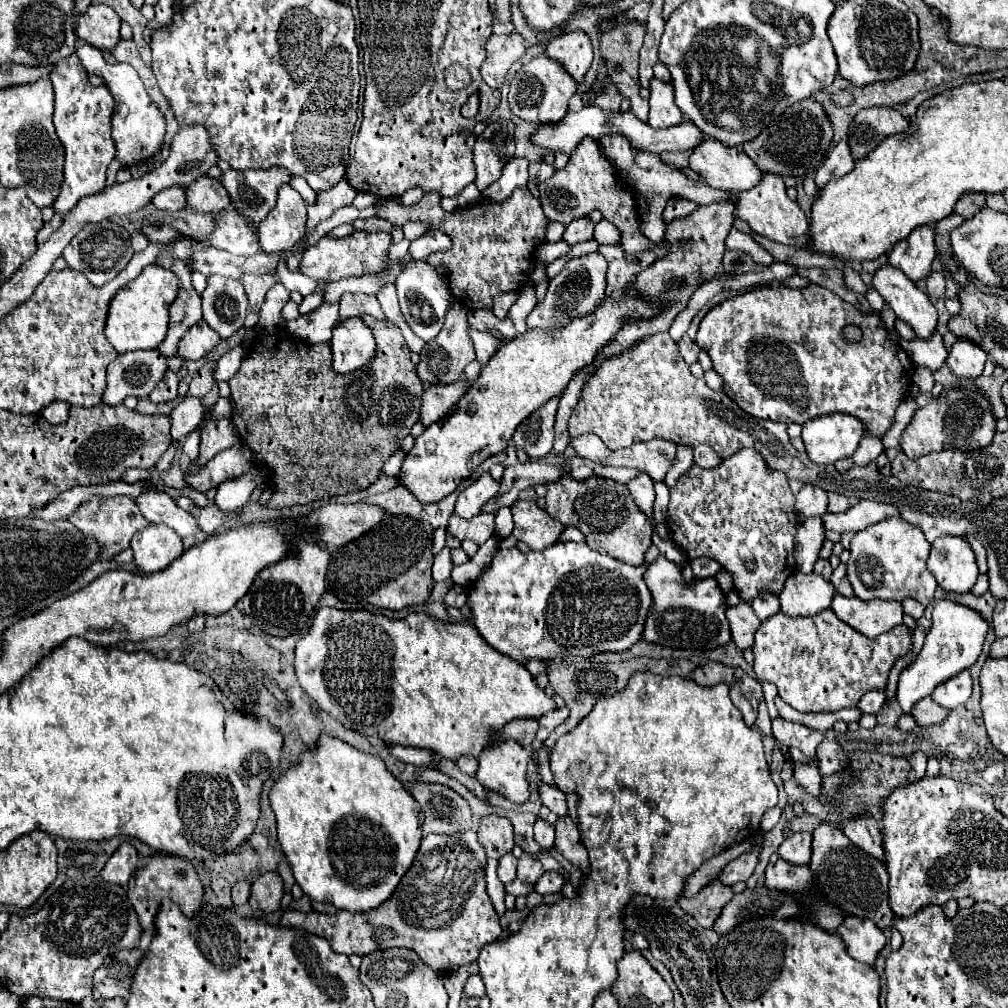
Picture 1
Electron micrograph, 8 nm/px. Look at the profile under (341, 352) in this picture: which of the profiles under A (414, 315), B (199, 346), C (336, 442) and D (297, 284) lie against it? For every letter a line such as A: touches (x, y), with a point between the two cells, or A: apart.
A: apart
B: apart
C: touches (361, 367)
D: apart

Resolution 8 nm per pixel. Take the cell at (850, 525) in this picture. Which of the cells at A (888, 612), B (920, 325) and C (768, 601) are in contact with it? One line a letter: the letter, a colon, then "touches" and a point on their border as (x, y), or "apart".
A: apart
B: apart
C: apart

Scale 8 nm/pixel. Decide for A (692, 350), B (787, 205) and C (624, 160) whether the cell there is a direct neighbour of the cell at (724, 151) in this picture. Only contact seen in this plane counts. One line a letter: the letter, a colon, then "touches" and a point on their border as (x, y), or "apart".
A: apart
B: touches (752, 187)
C: touches (717, 188)

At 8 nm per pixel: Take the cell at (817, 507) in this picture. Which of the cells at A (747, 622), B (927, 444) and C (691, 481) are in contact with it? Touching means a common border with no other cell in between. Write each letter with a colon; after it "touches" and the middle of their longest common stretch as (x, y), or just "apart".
A: apart
B: apart
C: touches (794, 507)

